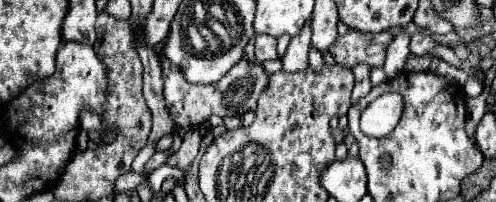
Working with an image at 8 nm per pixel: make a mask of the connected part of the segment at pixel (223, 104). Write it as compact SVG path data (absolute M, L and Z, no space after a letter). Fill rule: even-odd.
M240 59L220 81L210 83L210 85L200 85L200 83L188 83L180 69L174 65L168 65L168 61L160 61L162 73L164 73L164 97L168 111L176 125L200 125L208 121L210 115L220 115L220 117L240 117L246 111L256 109L256 101L260 93L268 87L270 75L264 71L260 63L252 63L248 59Z

